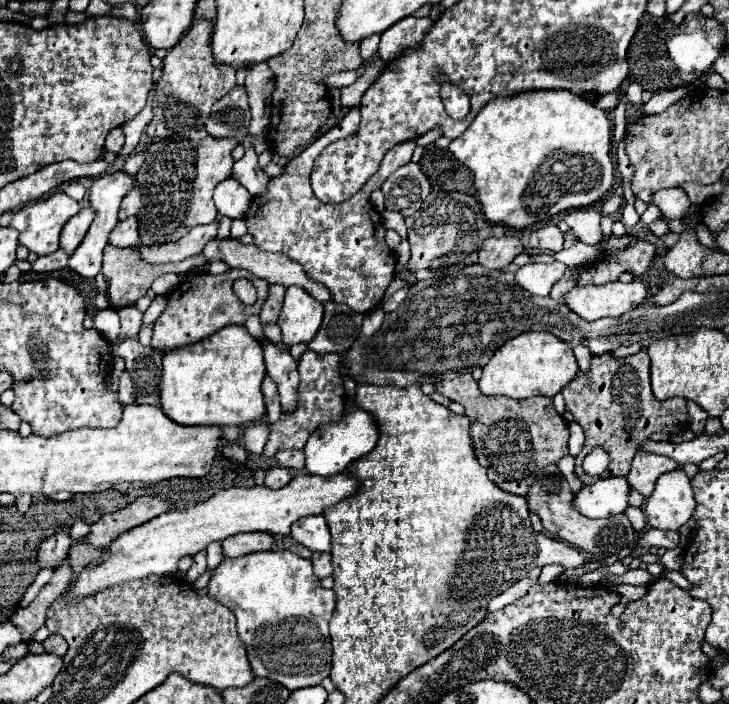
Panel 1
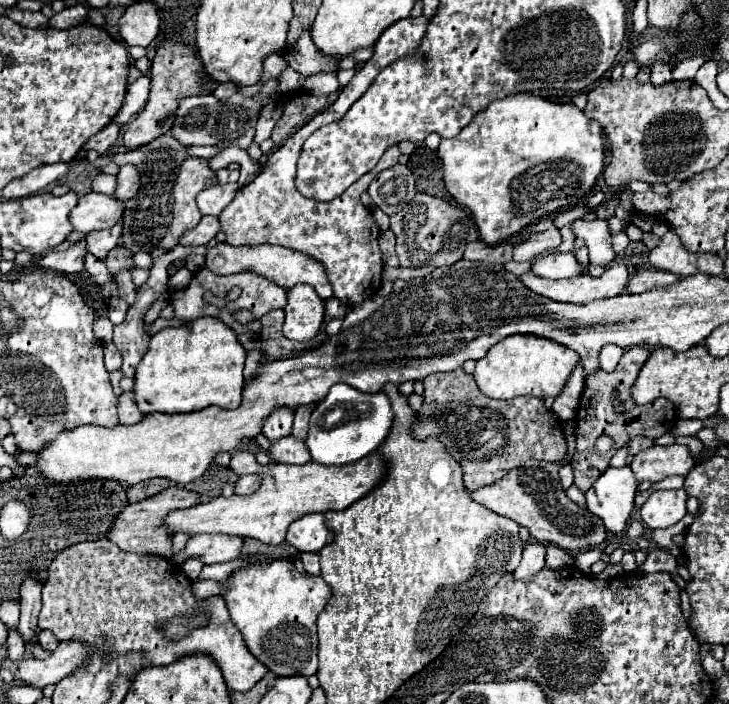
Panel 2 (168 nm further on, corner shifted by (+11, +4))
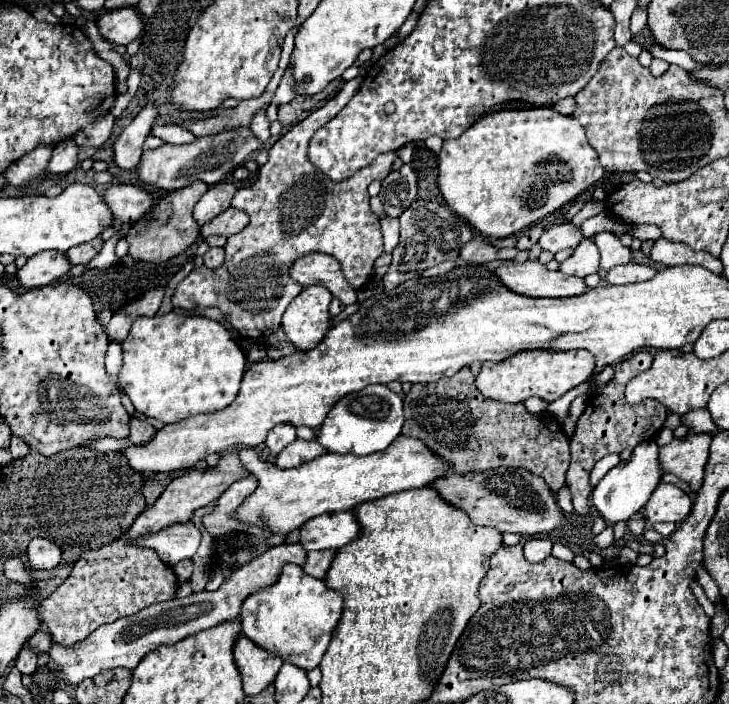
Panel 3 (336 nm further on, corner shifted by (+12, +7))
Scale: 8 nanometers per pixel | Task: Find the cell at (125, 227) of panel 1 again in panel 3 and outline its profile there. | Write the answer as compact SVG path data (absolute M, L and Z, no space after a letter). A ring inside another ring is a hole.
M98 236L96 240L90 240L88 244L80 244L80 246L70 248L66 254L72 264L86 264L102 250L102 244L104 244L104 240Z

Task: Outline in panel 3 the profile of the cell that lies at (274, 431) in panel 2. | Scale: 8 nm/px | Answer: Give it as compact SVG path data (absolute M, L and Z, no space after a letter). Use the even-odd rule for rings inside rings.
M276 424L276 428L272 428L268 432L266 446L276 456L282 448L286 448L288 444L292 444L294 440L296 440L296 428L292 424Z

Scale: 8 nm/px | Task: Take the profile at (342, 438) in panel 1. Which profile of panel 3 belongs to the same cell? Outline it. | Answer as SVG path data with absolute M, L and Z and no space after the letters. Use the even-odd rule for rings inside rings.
M372 384L332 404L328 416L318 428L316 440L326 452L366 456L388 448L400 434L402 422L402 398L384 384Z

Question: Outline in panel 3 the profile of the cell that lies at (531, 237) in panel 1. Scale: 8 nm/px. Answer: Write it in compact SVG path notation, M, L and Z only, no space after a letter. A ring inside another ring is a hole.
M562 222L562 224L556 224L548 230L542 232L540 240L538 240L538 246L542 250L548 250L552 254L564 250L564 248L576 248L578 242L582 238L582 232L580 228L572 226L570 222Z

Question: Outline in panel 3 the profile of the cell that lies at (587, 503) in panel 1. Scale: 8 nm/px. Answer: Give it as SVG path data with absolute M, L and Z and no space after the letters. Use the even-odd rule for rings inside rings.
M654 440L638 444L632 452L632 458L614 466L596 486L592 492L592 506L604 518L606 528L594 538L598 548L608 548L614 542L614 526L618 522L626 522L632 514L636 514L642 506L646 506L650 494L660 484L660 466L658 466L658 444Z

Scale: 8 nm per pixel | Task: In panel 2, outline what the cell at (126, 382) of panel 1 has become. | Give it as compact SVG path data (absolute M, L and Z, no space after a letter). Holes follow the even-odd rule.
M127 391L119 397L119 421L123 425L135 425L143 419L143 415L137 411L137 405L133 403L133 391Z

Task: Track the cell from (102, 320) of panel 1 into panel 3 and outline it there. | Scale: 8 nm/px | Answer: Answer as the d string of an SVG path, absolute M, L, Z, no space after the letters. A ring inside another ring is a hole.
M172 312L166 314L166 316L152 316L152 318L148 318L148 316L138 316L138 318L132 322L132 326L130 326L128 338L122 342L122 350L124 350L124 364L122 364L122 370L120 370L120 384L122 384L124 392L126 392L128 398L132 400L136 412L140 412L140 414L144 414L144 416L150 416L150 418L154 418L154 420L160 420L160 422L164 422L164 424L170 424L170 422L174 422L174 420L188 418L188 416L192 416L192 414L208 414L208 412L216 412L216 410L220 410L220 408L226 408L226 406L236 398L236 394L238 394L238 390L240 390L240 380L242 380L246 371L246 355L244 351L232 340L230 332L228 332L222 324L218 324L218 322L210 320L210 318L190 318L190 316L182 316L182 314L172 314Z

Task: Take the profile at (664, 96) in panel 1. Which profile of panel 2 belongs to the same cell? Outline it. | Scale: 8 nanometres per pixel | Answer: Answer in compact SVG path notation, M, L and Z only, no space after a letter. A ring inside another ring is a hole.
M655 63L651 71L651 83L653 85L663 85L671 81L671 67L667 63Z

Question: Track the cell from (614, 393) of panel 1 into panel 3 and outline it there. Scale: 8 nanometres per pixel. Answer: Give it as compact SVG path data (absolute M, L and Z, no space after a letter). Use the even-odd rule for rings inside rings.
M644 350L634 352L632 356L618 362L616 376L604 386L602 392L588 396L586 410L578 418L576 434L570 438L572 462L570 462L570 468L566 472L566 484L570 486L570 492L572 492L574 510L582 518L588 518L590 510L592 510L592 506L590 506L590 492L592 492L590 470L594 468L594 464L600 458L604 458L606 454L612 454L612 452L620 454L626 448L632 450L636 444L640 444L644 440L650 440L650 438L654 440L658 436L658 432L662 430L662 426L664 426L668 410L658 400L644 400L638 406L630 406L624 400L624 388L626 388L628 380L632 380L632 376L648 370L648 366L652 366L652 356L648 352L644 352Z

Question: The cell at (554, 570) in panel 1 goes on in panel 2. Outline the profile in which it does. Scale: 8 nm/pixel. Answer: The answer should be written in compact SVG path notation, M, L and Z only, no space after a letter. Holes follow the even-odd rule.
M549 545L547 547L547 561L545 561L545 567L549 569L563 569L563 567L571 567L575 563L573 555L561 547L555 547L555 545Z

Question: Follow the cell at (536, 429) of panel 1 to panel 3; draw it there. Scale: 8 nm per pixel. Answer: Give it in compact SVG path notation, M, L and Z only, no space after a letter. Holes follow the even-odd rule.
M462 368L458 374L446 380L412 386L410 394L404 398L404 418L406 420L402 436L422 440L438 458L448 462L456 474L484 472L496 466L526 466L526 470L542 476L554 492L564 486L564 476L570 466L570 440L560 428L558 420L550 412L532 414L522 402L504 404L498 400L484 398L474 386L474 374L470 372L470 368Z

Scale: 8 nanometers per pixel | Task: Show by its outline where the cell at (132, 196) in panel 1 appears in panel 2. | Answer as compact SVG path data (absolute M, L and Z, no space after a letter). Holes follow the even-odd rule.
M125 165L121 167L119 175L117 175L117 191L115 191L115 197L117 199L123 199L123 201L129 201L131 197L137 195L141 187L141 173L135 165Z

